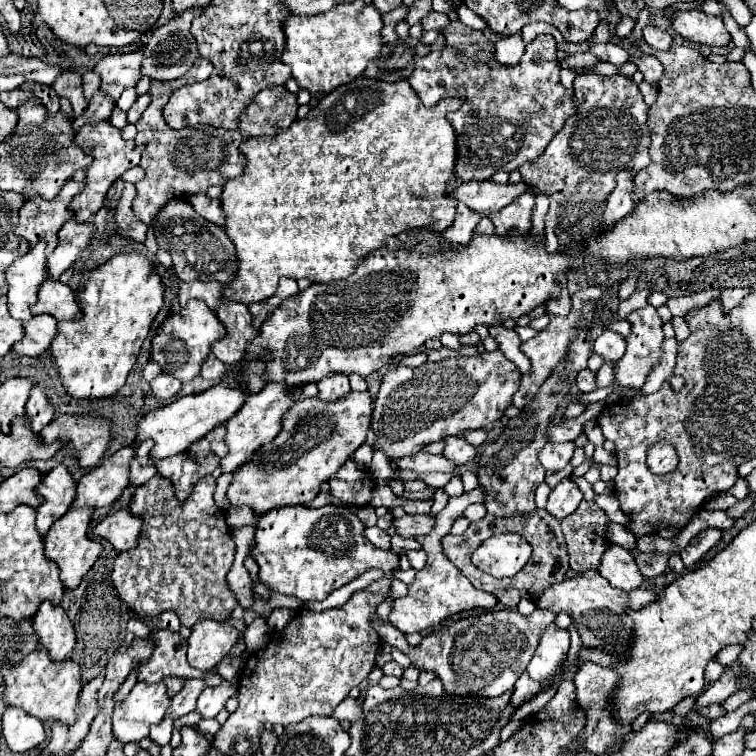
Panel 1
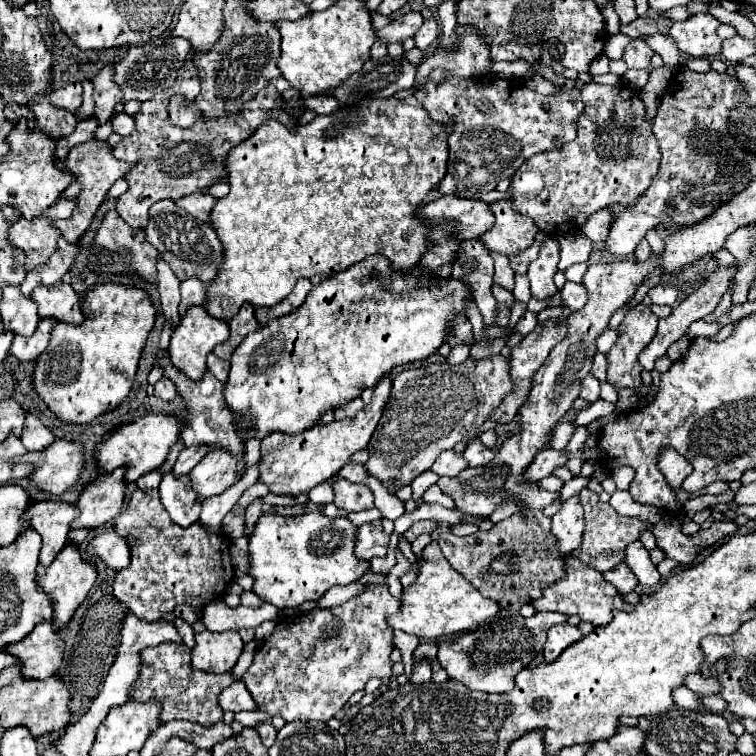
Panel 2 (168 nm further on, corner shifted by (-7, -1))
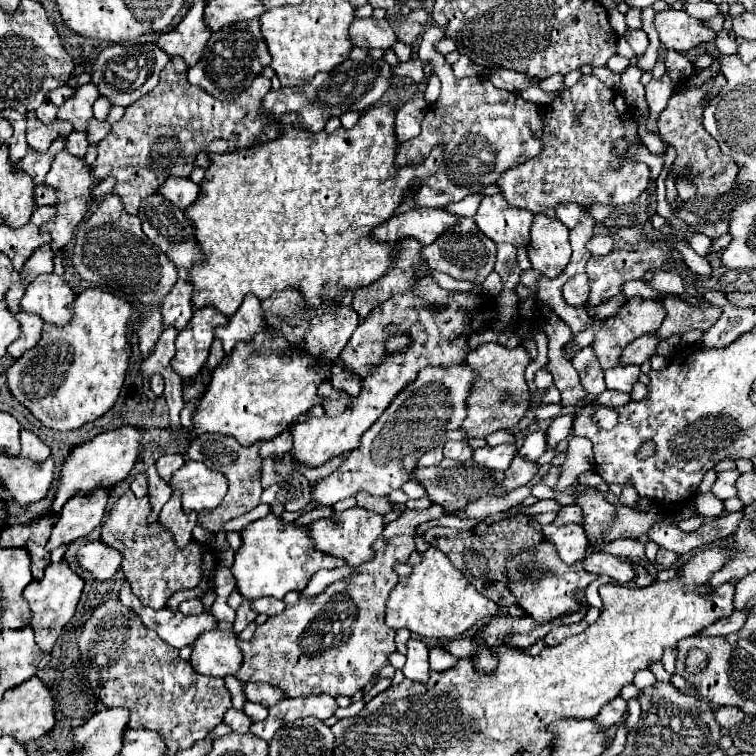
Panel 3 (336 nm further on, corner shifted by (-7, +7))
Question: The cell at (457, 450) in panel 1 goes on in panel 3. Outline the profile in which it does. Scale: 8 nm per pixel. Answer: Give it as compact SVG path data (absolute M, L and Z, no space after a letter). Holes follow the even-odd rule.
M501 444L501 446L483 446L483 448L477 448L475 454L473 454L473 460L485 468L491 468L491 470L507 470L511 466L511 460L515 456L517 448L515 444Z

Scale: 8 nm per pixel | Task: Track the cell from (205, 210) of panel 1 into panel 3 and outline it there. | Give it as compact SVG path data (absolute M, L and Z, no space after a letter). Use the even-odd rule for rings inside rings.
M169 176L157 190L163 198L167 198L171 204L175 204L177 208L187 208L191 206L197 196L199 196L199 186L195 182L191 182L189 178L177 178L177 176Z

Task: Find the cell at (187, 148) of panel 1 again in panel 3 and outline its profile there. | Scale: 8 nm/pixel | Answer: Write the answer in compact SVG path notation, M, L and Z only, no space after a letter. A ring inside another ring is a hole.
M171 58L155 90L127 106L123 118L115 122L111 132L97 144L99 154L91 166L93 176L115 178L113 192L121 198L129 214L137 214L141 200L155 194L167 176L189 176L195 168L195 156L203 152L211 140L233 140L239 148L249 148L257 142L257 134L261 132L257 106L261 106L261 98L271 90L269 78L257 76L249 90L237 100L217 100L205 90L191 86L185 74L187 68L181 58Z

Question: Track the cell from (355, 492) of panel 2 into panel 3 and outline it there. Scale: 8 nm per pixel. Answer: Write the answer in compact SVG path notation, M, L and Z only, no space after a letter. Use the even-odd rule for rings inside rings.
M357 494L357 506L371 510L375 514L385 516L387 512L393 510L393 504L389 502L389 498L379 498L379 496L371 496L371 494Z

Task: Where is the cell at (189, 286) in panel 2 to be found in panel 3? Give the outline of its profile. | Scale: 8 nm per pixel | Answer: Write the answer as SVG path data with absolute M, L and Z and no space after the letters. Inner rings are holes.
M179 278L173 290L165 296L165 300L159 306L161 316L163 316L163 330L175 328L181 332L189 324L193 316L191 294L193 294L193 286L187 280Z

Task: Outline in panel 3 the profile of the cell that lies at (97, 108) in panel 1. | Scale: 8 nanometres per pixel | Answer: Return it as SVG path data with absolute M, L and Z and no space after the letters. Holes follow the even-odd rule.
M65 138L55 140L53 146L51 146L51 150L47 150L45 154L33 154L33 150L31 149L29 150L29 154L27 154L21 162L15 164L15 168L25 174L31 174L35 186L37 186L37 184L43 184L45 174L51 170L53 158L55 158L55 154L57 154L61 148L65 148Z

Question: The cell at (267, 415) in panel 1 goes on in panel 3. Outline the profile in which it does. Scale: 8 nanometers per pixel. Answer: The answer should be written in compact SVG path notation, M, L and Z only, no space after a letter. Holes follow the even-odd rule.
M185 460L169 480L169 486L181 492L185 514L217 508L227 494L225 478L195 460Z

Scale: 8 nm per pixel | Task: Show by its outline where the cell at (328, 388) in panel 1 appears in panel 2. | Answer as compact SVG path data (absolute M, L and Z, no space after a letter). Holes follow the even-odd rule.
M353 398L347 404L335 408L335 420L345 420L345 418L353 418L361 408L363 408L363 400L361 398Z

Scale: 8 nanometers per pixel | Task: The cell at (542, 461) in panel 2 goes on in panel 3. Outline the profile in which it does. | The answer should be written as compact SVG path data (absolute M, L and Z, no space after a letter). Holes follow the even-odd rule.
M517 454L517 458L513 460L513 466L505 472L505 480L499 484L499 486L495 486L493 490L491 490L491 494L493 496L505 496L505 494L509 494L509 492L513 492L515 488L519 488L519 486L525 486L535 474L537 474L537 470L539 470L539 466L535 464L535 462L527 462L527 460L523 460L519 454Z

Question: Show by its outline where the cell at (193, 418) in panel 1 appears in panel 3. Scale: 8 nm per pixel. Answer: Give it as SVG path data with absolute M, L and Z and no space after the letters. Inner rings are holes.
M119 428L113 432L99 434L81 446L75 446L61 464L57 494L53 498L49 514L45 514L45 516L57 516L61 512L63 504L77 494L89 494L95 488L111 488L117 482L125 480L127 474L131 472L131 468L135 466L137 450L141 450L139 440L141 440L141 432L137 428Z

